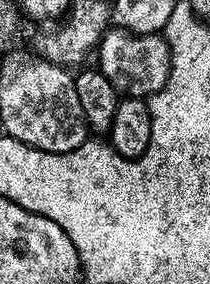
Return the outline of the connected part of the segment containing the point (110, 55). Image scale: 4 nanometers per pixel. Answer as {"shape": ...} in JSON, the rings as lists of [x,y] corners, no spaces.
{"shape":[[[111,27],[102,36],[96,49],[98,71],[112,82],[112,86],[122,96],[141,96],[149,98],[160,91],[168,82],[170,73],[170,47],[166,45],[165,35],[136,34],[123,28]]]}

